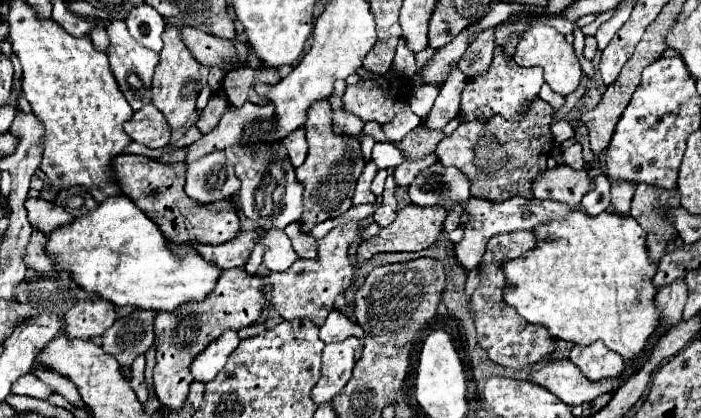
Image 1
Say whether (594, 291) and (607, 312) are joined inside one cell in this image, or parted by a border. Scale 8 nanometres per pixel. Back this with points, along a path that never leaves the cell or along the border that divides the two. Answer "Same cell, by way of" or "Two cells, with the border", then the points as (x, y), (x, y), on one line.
Same cell, by way of (606, 300)

